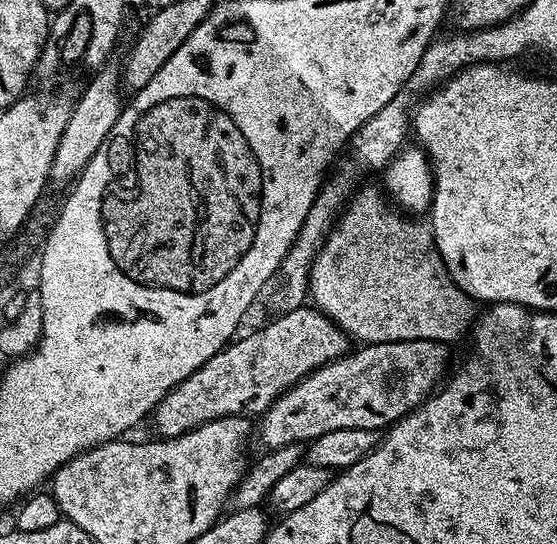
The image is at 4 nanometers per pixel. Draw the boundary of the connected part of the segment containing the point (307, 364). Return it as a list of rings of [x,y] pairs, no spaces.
[[[314,307],[294,309],[271,320],[275,321],[253,330],[248,337],[240,336],[224,345],[220,353],[213,354],[193,375],[159,400],[153,418],[160,438],[179,437],[217,417],[262,414],[302,377],[348,352],[347,333]]]

